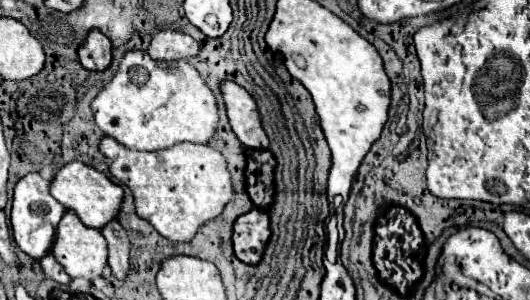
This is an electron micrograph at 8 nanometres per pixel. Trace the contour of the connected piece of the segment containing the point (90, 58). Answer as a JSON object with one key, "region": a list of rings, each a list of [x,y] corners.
{"region":[[[88,32],[88,38],[84,38],[82,46],[78,48],[78,60],[88,70],[104,70],[110,66],[112,58],[112,44],[110,40],[98,32]]]}

